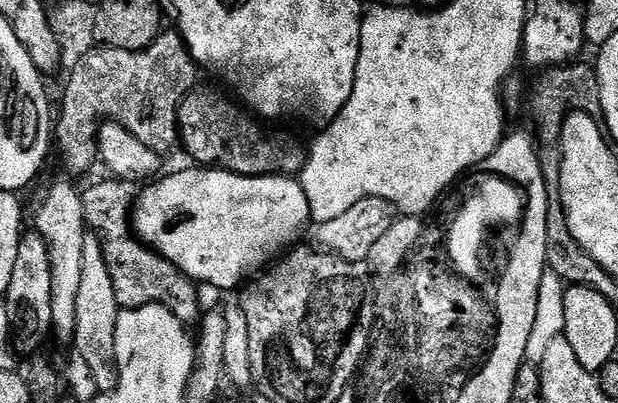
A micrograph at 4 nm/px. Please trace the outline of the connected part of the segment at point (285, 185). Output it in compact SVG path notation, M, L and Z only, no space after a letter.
M215 168L192 169L196 170L180 170L169 178L161 177L145 185L132 207L132 228L144 245L170 260L197 284L205 282L216 290L243 287L265 267L275 263L285 251L295 247L301 241L299 238L304 229L312 222L310 200L306 200L306 192L295 177L251 178Z

